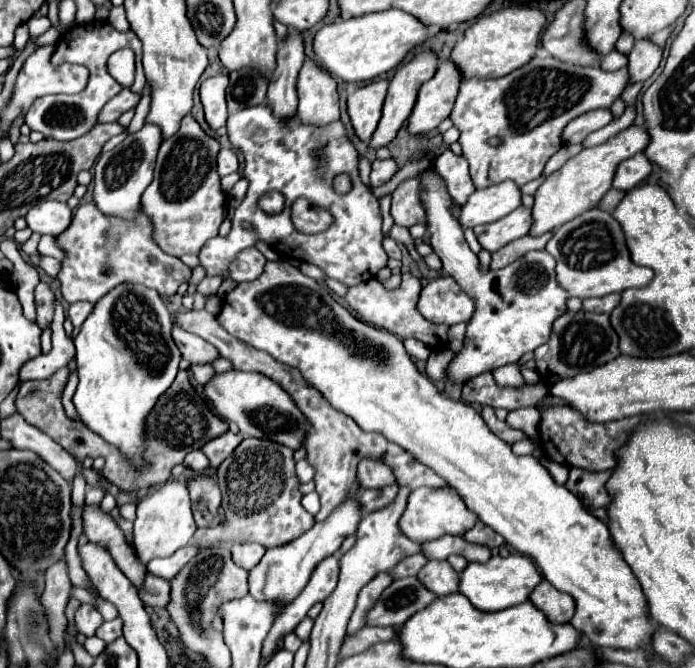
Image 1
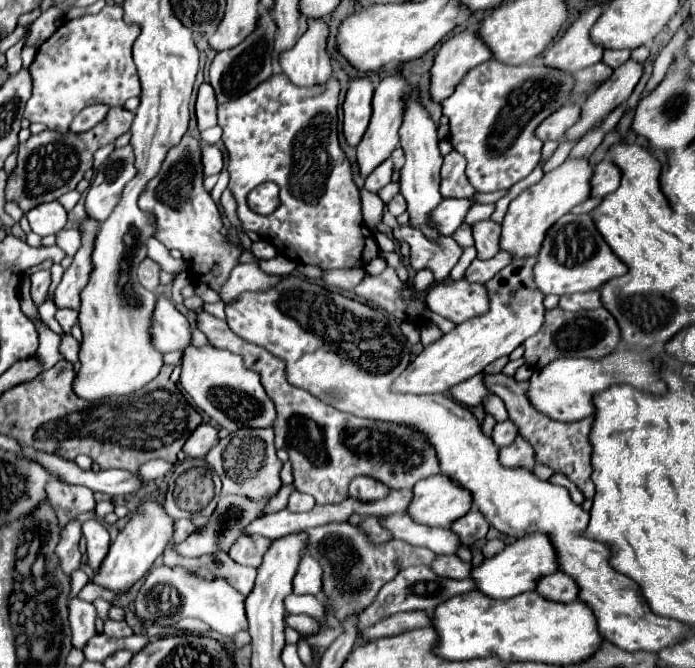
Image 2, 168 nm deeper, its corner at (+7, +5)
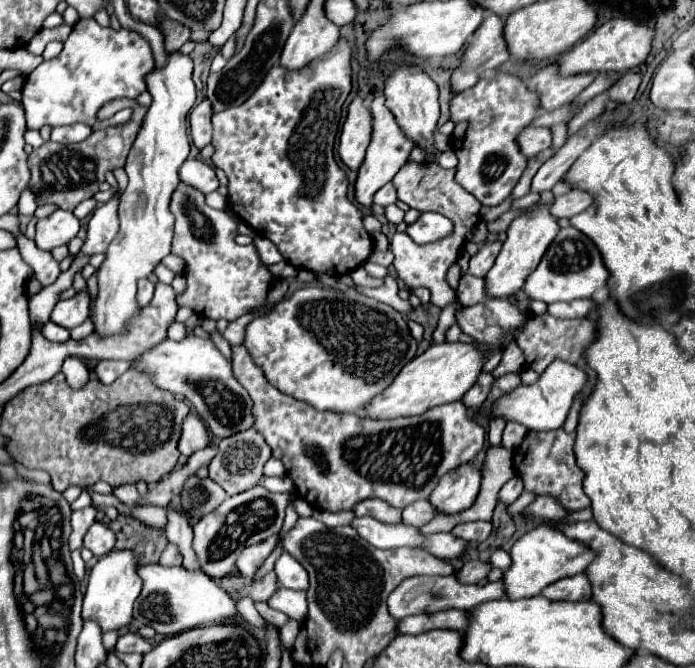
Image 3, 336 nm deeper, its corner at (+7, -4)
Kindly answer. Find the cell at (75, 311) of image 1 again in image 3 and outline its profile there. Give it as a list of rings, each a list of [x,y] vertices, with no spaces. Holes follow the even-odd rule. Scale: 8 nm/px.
[[[49,321],[45,327],[43,327],[43,337],[47,337],[49,341],[67,341],[69,339],[69,331],[55,325],[53,321]]]

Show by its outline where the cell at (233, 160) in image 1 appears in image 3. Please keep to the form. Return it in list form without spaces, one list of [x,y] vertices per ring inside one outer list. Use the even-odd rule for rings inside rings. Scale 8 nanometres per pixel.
[[[187,159],[183,163],[179,175],[181,175],[183,183],[191,185],[193,189],[199,189],[205,195],[219,187],[219,181],[217,181],[213,167],[203,159]]]

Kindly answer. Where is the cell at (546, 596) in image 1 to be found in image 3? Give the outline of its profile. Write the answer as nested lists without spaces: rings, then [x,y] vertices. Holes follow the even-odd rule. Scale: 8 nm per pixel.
[[[585,573],[573,575],[573,577],[565,577],[559,579],[555,583],[551,583],[549,587],[543,589],[543,593],[547,599],[555,599],[555,601],[581,601],[581,599],[591,599],[591,583],[589,577]]]

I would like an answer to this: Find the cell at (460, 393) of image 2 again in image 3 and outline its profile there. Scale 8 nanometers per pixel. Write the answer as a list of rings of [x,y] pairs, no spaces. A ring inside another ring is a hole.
[[[233,347],[233,375],[253,399],[253,429],[263,435],[273,451],[273,457],[283,461],[289,477],[295,483],[295,493],[315,509],[351,511],[363,499],[383,499],[391,507],[405,509],[419,499],[427,499],[445,473],[459,467],[461,463],[473,461],[485,443],[485,431],[467,417],[467,407],[461,401],[439,405],[415,417],[367,421],[355,413],[317,411],[311,405],[281,393],[265,379],[263,371],[251,361],[245,347]]]

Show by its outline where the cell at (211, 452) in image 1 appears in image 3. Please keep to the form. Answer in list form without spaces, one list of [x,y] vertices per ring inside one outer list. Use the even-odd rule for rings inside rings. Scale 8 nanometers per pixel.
[[[189,413],[181,423],[179,451],[189,457],[195,449],[203,449],[207,445],[207,427],[199,415]]]

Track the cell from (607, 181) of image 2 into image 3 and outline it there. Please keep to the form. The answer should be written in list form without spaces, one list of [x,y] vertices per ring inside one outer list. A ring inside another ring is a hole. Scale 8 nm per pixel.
[[[571,189],[565,195],[557,197],[549,211],[557,219],[561,219],[561,217],[567,217],[569,219],[569,217],[585,211],[591,205],[591,201],[593,201],[593,197],[589,193],[583,193],[579,189]]]

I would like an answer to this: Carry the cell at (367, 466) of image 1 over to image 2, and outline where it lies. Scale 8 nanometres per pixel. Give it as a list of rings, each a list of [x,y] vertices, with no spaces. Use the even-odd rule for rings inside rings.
[[[355,476],[349,484],[349,496],[363,500],[363,502],[371,502],[371,500],[379,500],[383,496],[387,496],[389,486],[385,486],[383,482],[371,478],[371,476]]]

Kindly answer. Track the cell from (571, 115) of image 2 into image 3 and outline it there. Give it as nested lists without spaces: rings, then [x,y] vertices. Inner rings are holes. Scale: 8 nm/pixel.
[[[527,127],[519,133],[517,143],[525,157],[535,157],[551,147],[551,131],[547,127]]]

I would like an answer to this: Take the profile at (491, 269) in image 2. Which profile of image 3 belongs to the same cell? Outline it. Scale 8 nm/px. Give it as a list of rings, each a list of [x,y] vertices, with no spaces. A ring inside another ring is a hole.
[[[465,273],[459,281],[457,297],[459,297],[461,305],[467,305],[467,307],[481,303],[485,299],[485,281],[481,277],[473,277],[473,275]]]

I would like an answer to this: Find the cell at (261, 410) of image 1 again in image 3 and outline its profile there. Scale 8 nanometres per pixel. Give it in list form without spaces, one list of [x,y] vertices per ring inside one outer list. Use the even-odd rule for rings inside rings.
[[[189,335],[181,341],[161,341],[153,349],[137,355],[131,369],[149,375],[159,389],[185,395],[213,435],[221,439],[251,427],[251,397],[247,397],[247,391],[235,381],[231,363],[221,355],[211,339]]]

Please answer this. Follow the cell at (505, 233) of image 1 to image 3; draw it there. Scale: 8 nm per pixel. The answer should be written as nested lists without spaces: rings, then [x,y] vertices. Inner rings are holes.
[[[493,241],[493,243],[485,243],[469,261],[469,273],[475,277],[485,277],[489,273],[489,269],[493,267],[497,255],[501,251],[501,243]]]

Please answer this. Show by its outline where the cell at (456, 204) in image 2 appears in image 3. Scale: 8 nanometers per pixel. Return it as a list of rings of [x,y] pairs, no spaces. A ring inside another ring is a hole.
[[[421,213],[421,217],[407,227],[407,235],[415,243],[431,243],[443,239],[453,229],[453,223],[439,213]]]

